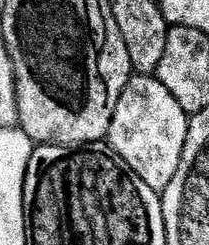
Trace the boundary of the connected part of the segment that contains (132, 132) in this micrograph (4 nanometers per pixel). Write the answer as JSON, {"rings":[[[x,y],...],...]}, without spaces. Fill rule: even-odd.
{"rings":[[[131,74],[124,93],[116,105],[108,136],[108,145],[127,163],[153,191],[163,192],[180,169],[180,157],[184,157],[184,145],[188,137],[190,120],[184,109],[164,89],[153,74]]]}

